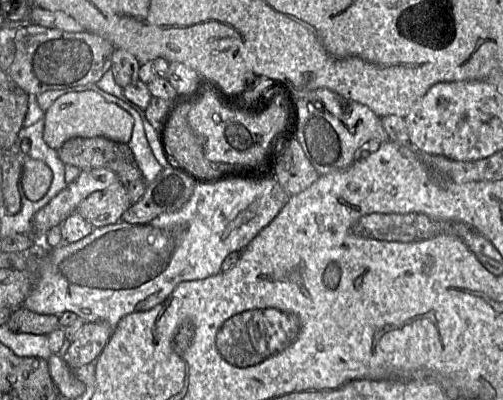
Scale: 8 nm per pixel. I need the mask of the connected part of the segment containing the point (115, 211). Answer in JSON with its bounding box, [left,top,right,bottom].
[75,184,129,228]

